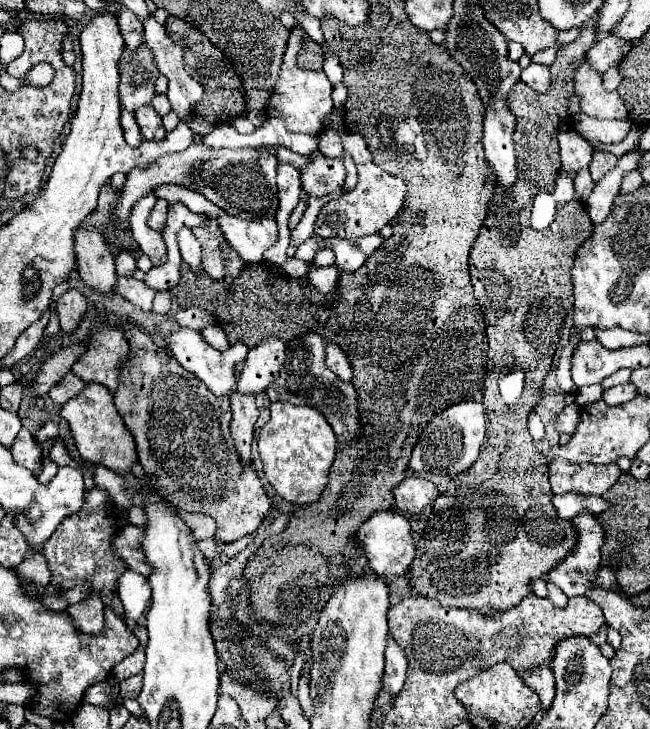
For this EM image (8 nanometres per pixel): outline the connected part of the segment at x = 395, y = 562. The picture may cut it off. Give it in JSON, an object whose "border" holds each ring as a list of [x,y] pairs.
{"border":[[[397,511],[373,513],[373,517],[367,519],[367,523],[363,527],[359,527],[359,531],[355,533],[355,541],[357,541],[359,549],[365,553],[371,569],[377,575],[385,575],[385,577],[387,575],[403,575],[415,555],[415,547],[411,541],[411,525]]]}

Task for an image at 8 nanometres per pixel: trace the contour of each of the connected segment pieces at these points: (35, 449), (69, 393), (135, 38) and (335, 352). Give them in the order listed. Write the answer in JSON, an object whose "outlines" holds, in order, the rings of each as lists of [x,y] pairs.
{"outlines":[[[[21,429],[19,437],[15,439],[15,445],[11,447],[11,453],[15,461],[23,467],[27,467],[33,475],[39,475],[43,471],[43,453],[39,443],[35,441],[33,433],[29,429]]],[[[67,373],[59,383],[55,383],[55,387],[49,391],[49,397],[53,403],[67,403],[71,397],[75,397],[81,389],[83,389],[85,381],[81,381],[77,375],[73,373]]],[[[123,7],[117,15],[119,15],[119,29],[125,37],[127,47],[131,51],[137,51],[143,45],[143,23],[127,7]]],[[[329,343],[327,345],[327,367],[335,373],[335,375],[341,375],[343,379],[351,379],[353,377],[353,367],[351,367],[351,361],[347,357],[347,353],[337,345],[337,343]]]]}

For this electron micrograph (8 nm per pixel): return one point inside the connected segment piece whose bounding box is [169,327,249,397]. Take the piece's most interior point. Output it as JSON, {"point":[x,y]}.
{"point":[215,369]}

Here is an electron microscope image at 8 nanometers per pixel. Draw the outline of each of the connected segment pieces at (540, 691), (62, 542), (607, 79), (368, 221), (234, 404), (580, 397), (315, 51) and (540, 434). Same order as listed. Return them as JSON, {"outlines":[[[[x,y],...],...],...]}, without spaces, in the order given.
{"outlines":[[[[541,667],[541,669],[519,673],[519,675],[531,689],[535,689],[535,693],[541,697],[543,711],[547,711],[551,707],[551,703],[553,703],[553,697],[555,697],[555,677],[553,677],[553,671],[549,667]]],[[[93,487],[87,491],[87,505],[79,513],[67,515],[53,537],[43,547],[43,555],[49,563],[49,569],[53,573],[51,583],[57,587],[75,587],[81,583],[91,585],[91,593],[99,593],[103,605],[117,611],[117,615],[123,615],[123,607],[117,605],[117,593],[115,593],[115,581],[125,571],[123,561],[115,557],[111,551],[111,537],[117,531],[117,509],[107,507],[107,491],[101,487]]],[[[611,67],[609,71],[603,73],[603,87],[605,87],[607,91],[615,91],[619,83],[621,83],[621,75],[619,75],[617,67]]],[[[343,129],[339,131],[339,135],[341,135],[343,149],[353,157],[353,161],[359,169],[359,183],[353,191],[343,193],[339,199],[333,199],[327,205],[323,205],[323,209],[319,211],[317,221],[315,221],[315,235],[321,239],[329,239],[329,237],[355,239],[355,237],[379,233],[379,229],[383,225],[387,225],[397,215],[397,211],[401,209],[407,187],[399,177],[385,173],[383,169],[379,169],[373,163],[371,153],[367,151],[367,145],[365,145],[361,135],[349,133]]],[[[231,393],[231,437],[235,441],[235,449],[241,457],[243,467],[251,465],[251,441],[253,441],[253,425],[259,417],[259,409],[255,405],[255,395],[239,395]]],[[[599,384],[584,386],[577,391],[576,403],[583,408],[601,399],[602,394],[603,389]]],[[[310,38],[304,40],[304,45],[297,58],[300,68],[309,67],[309,63],[321,63],[321,70],[323,70],[322,49]]],[[[532,412],[528,418],[529,432],[535,441],[543,440],[546,437],[545,427],[540,417]]]]}

